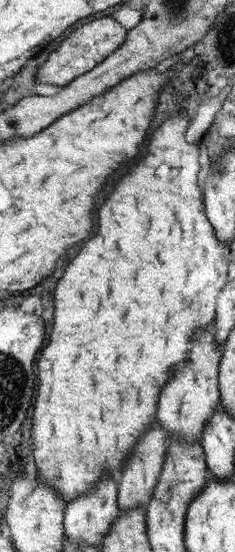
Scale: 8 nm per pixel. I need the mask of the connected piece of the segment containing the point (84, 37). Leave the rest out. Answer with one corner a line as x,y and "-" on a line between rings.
103,17
103,19
95,19
91,23
85,23
83,27
75,29
67,39
63,39
61,45
53,53
49,53
47,61
37,71
37,83
51,83
51,85
59,85
59,87
69,85
83,73
89,73
91,69
101,65
105,61
105,57
115,53
125,43
127,33
129,33
129,29
119,25
113,17

